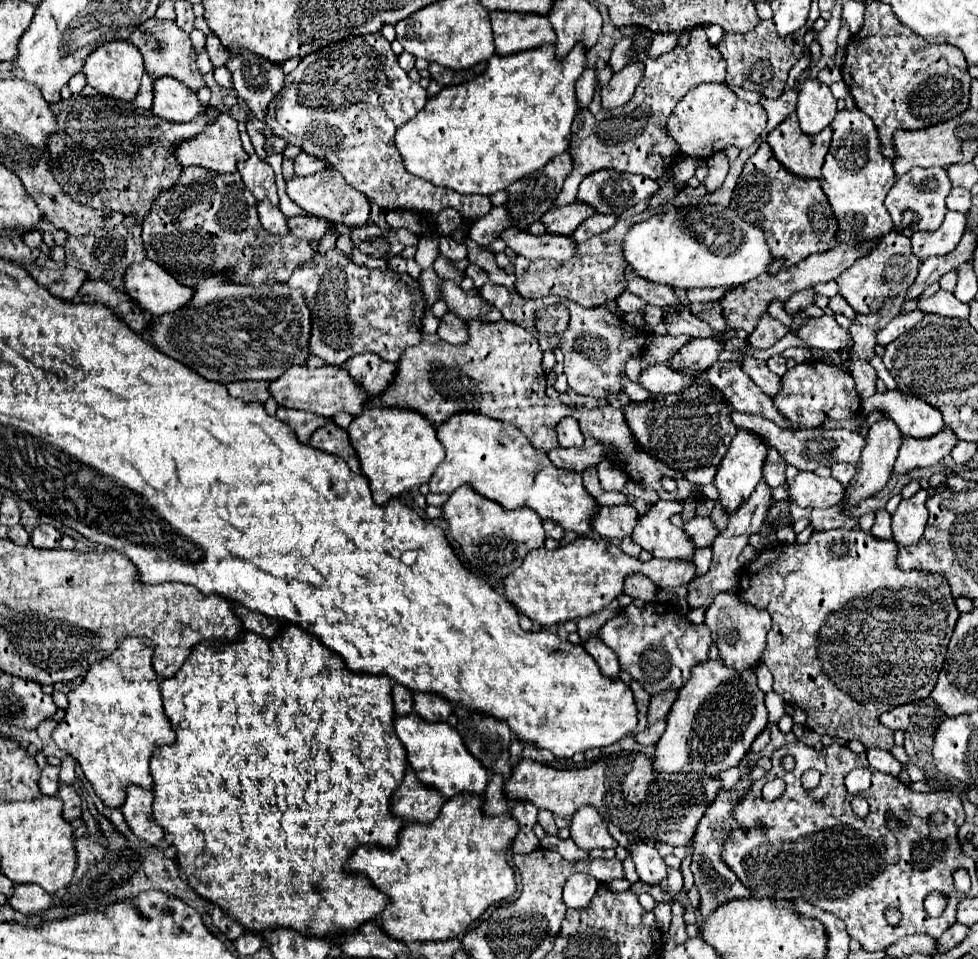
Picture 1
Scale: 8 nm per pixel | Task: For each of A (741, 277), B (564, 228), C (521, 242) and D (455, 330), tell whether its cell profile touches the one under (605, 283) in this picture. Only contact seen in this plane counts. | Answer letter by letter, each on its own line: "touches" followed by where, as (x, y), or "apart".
A: touches (625, 260)
B: apart
C: touches (554, 259)
D: apart

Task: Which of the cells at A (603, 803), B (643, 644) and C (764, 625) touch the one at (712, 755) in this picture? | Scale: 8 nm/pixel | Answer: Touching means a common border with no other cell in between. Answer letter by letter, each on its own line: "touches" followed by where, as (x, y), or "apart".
A: touches (679, 774)
B: touches (690, 673)
C: touches (732, 668)

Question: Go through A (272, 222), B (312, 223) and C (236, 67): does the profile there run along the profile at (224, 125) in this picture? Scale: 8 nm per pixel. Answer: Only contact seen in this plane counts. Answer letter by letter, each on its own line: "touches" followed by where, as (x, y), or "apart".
A: apart
B: apart
C: apart

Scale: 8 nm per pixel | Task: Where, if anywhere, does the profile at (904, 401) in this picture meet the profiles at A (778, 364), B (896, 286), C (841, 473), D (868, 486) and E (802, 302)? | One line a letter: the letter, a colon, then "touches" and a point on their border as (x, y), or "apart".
A: apart
B: apart
C: apart
D: touches (898, 427)
E: apart

